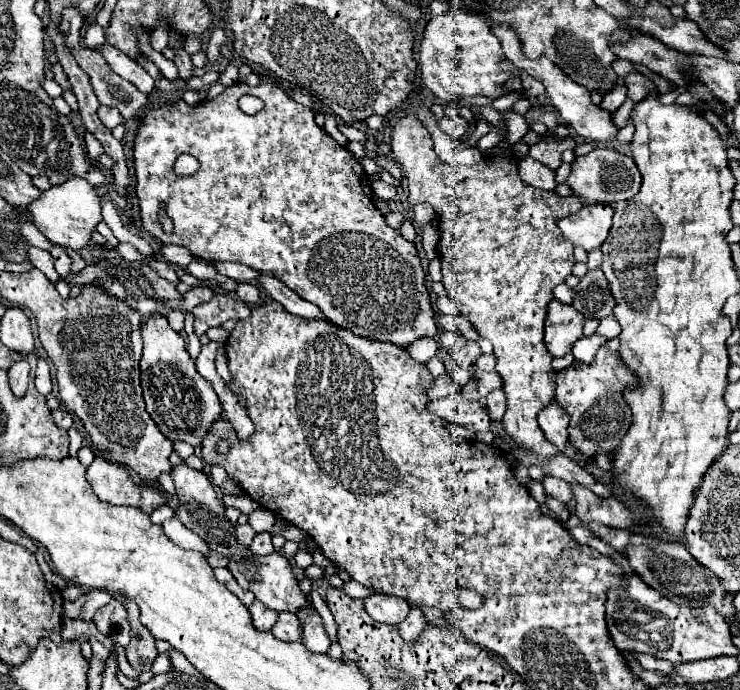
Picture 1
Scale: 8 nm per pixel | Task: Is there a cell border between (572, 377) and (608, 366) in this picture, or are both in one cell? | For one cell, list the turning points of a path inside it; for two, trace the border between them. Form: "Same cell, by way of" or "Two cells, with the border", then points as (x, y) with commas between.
Same cell, by way of (590, 377)

